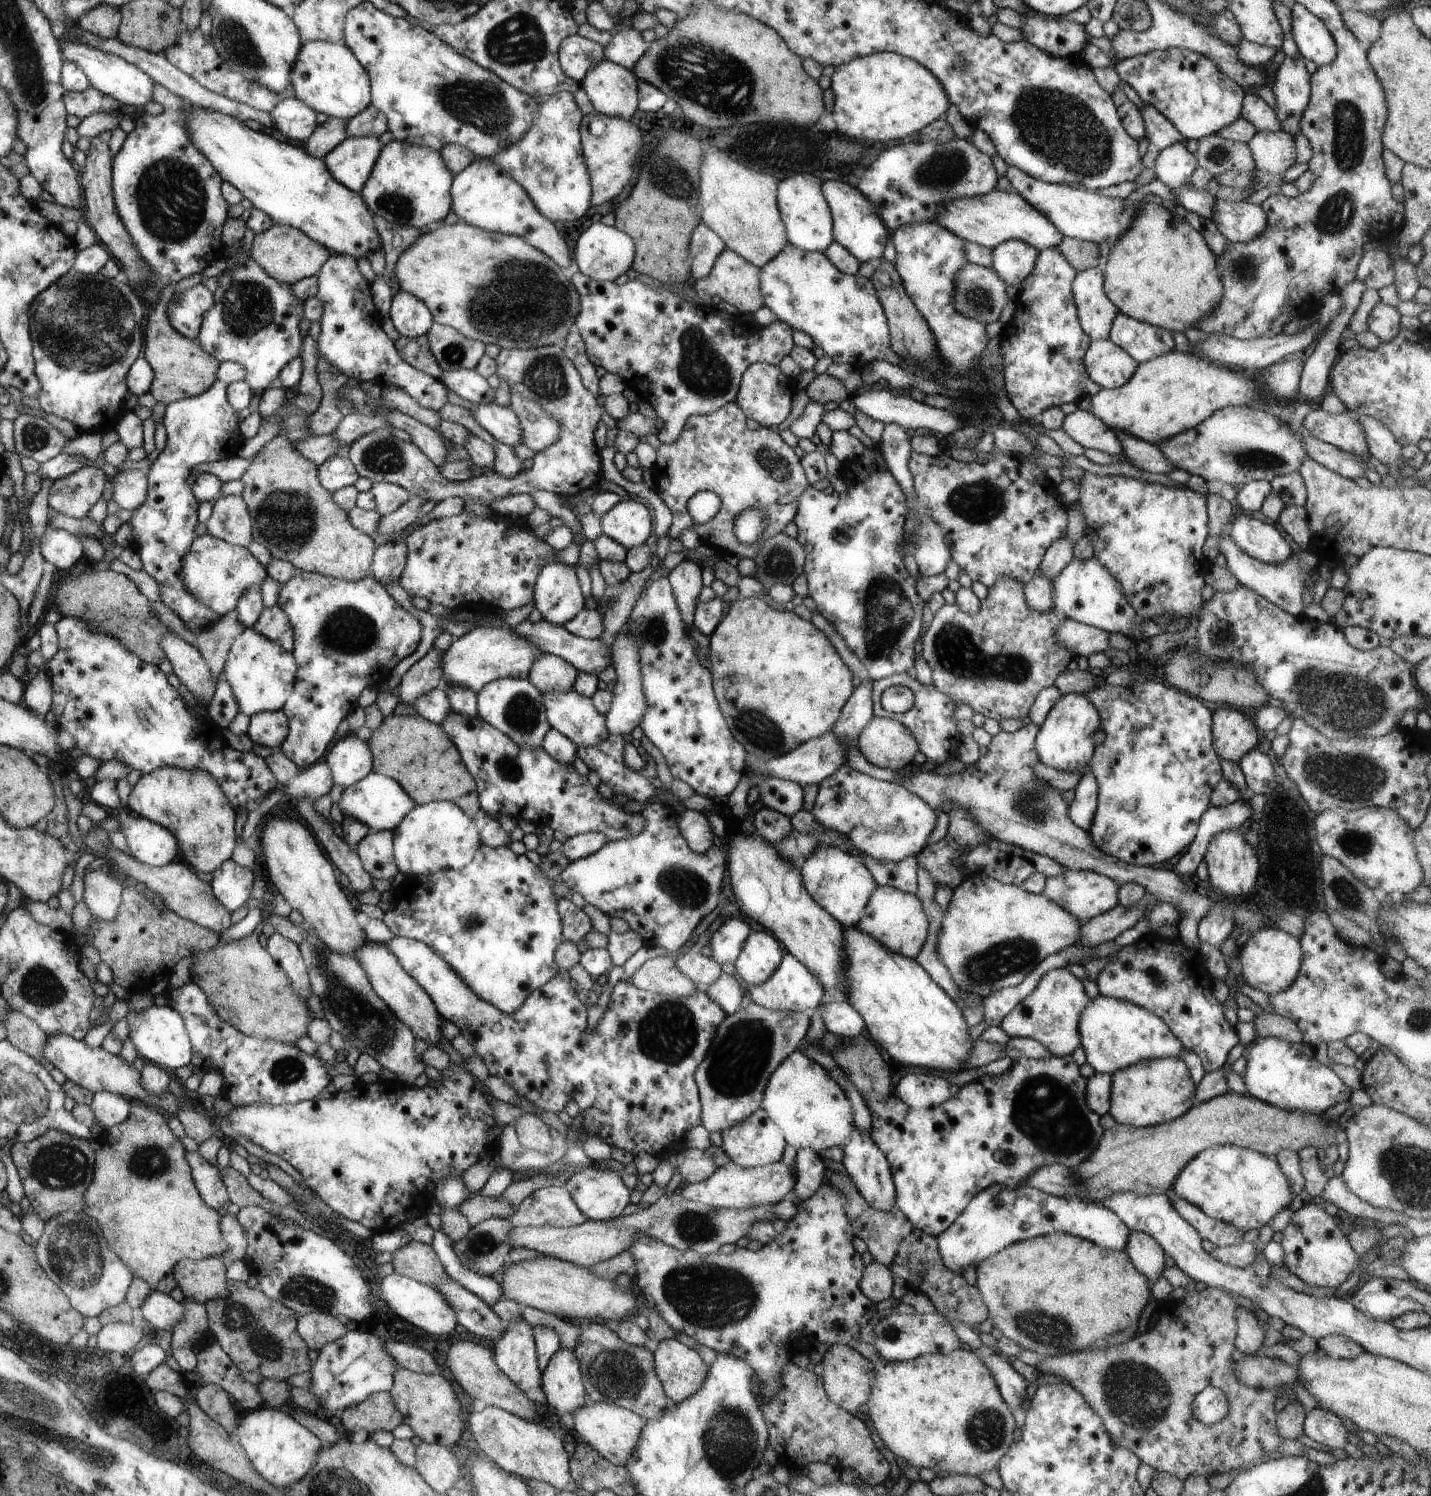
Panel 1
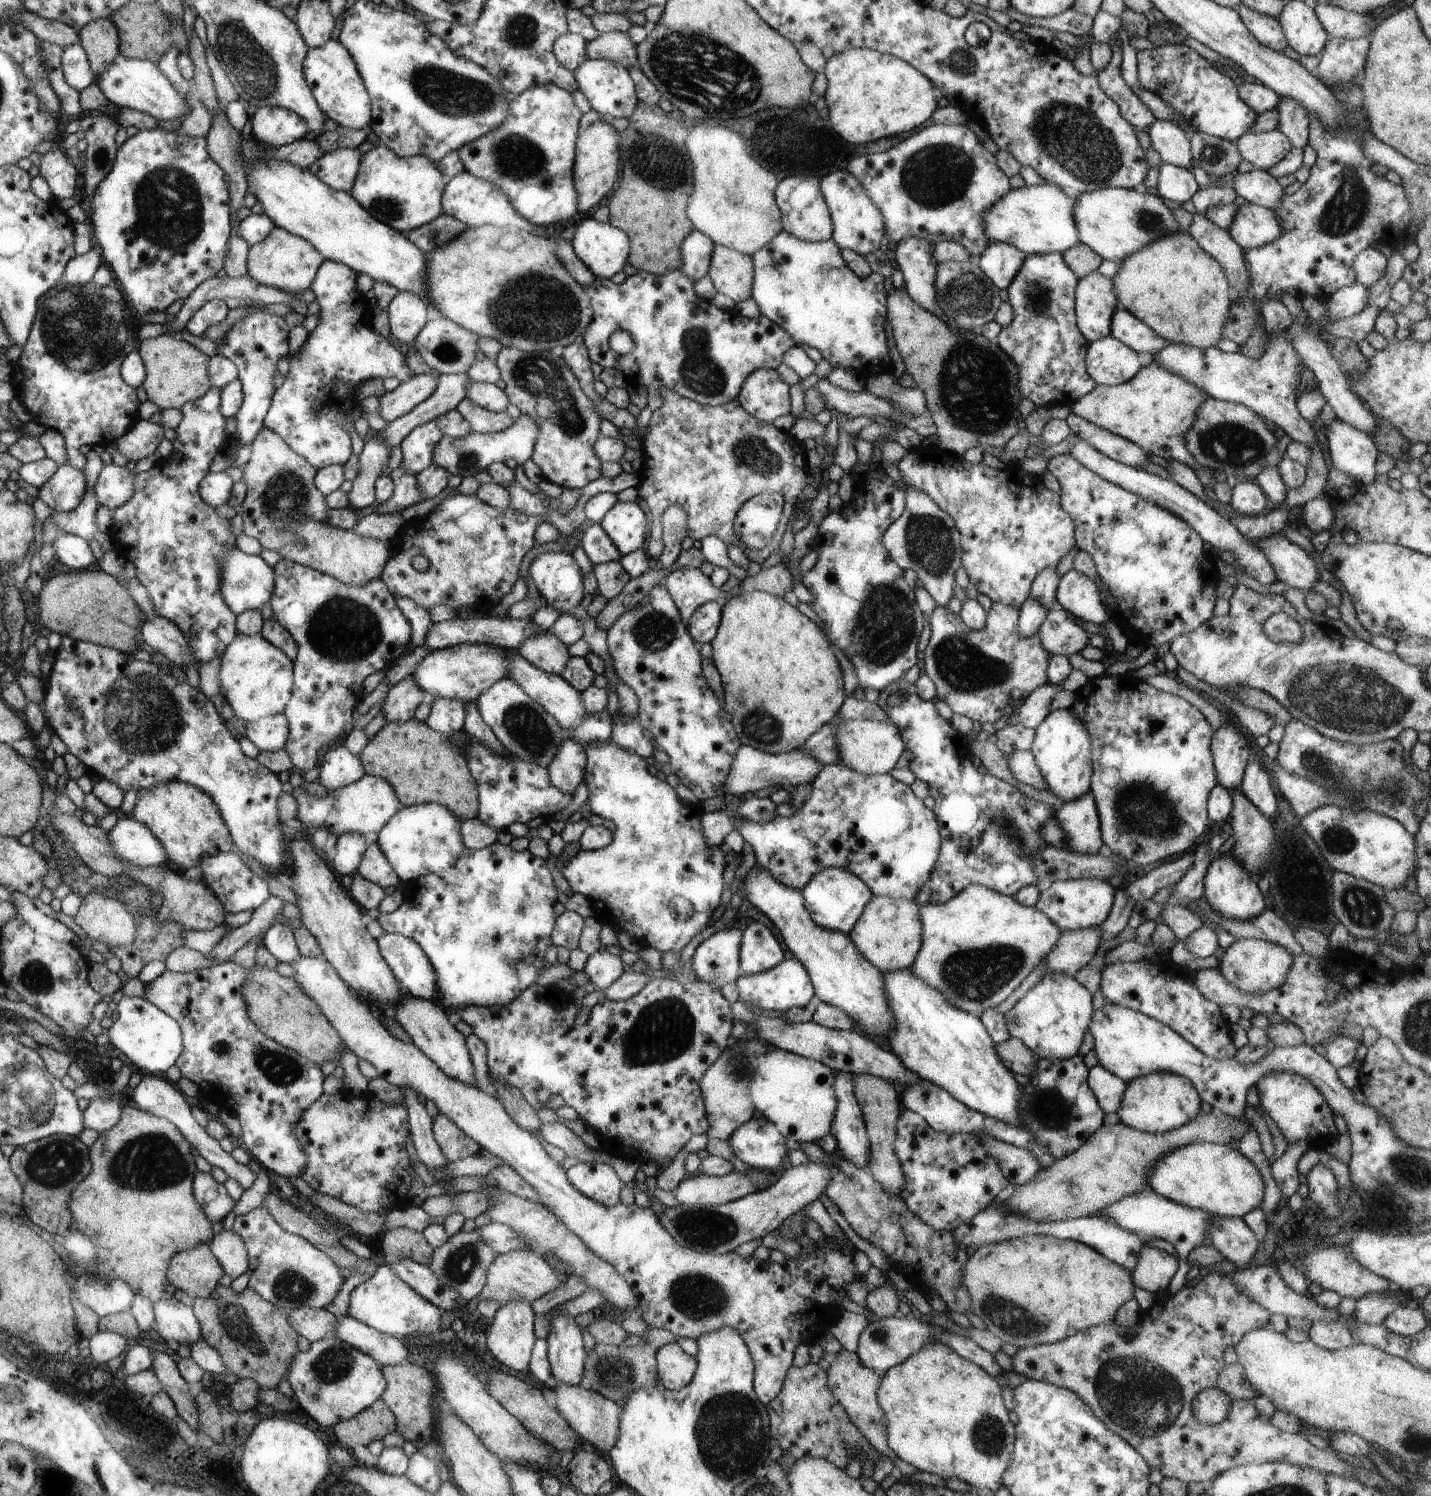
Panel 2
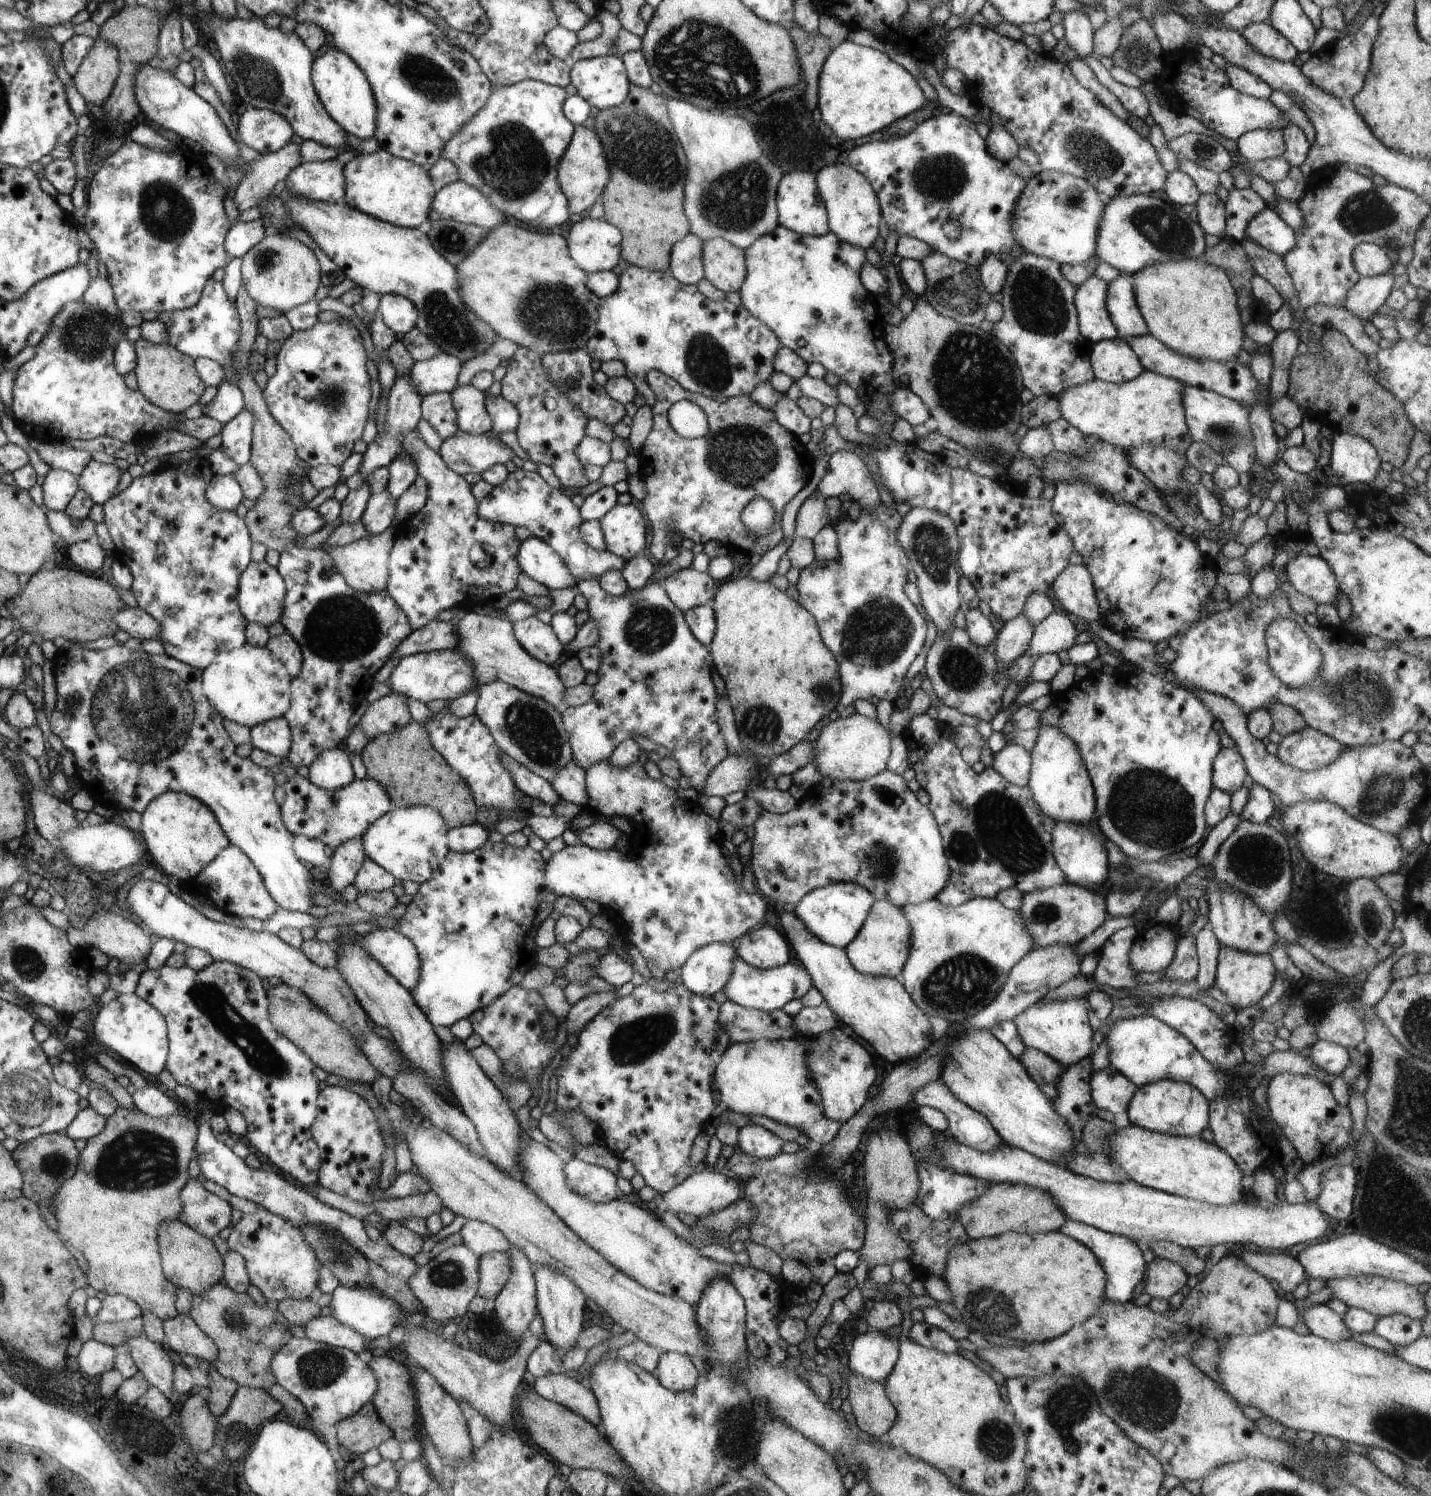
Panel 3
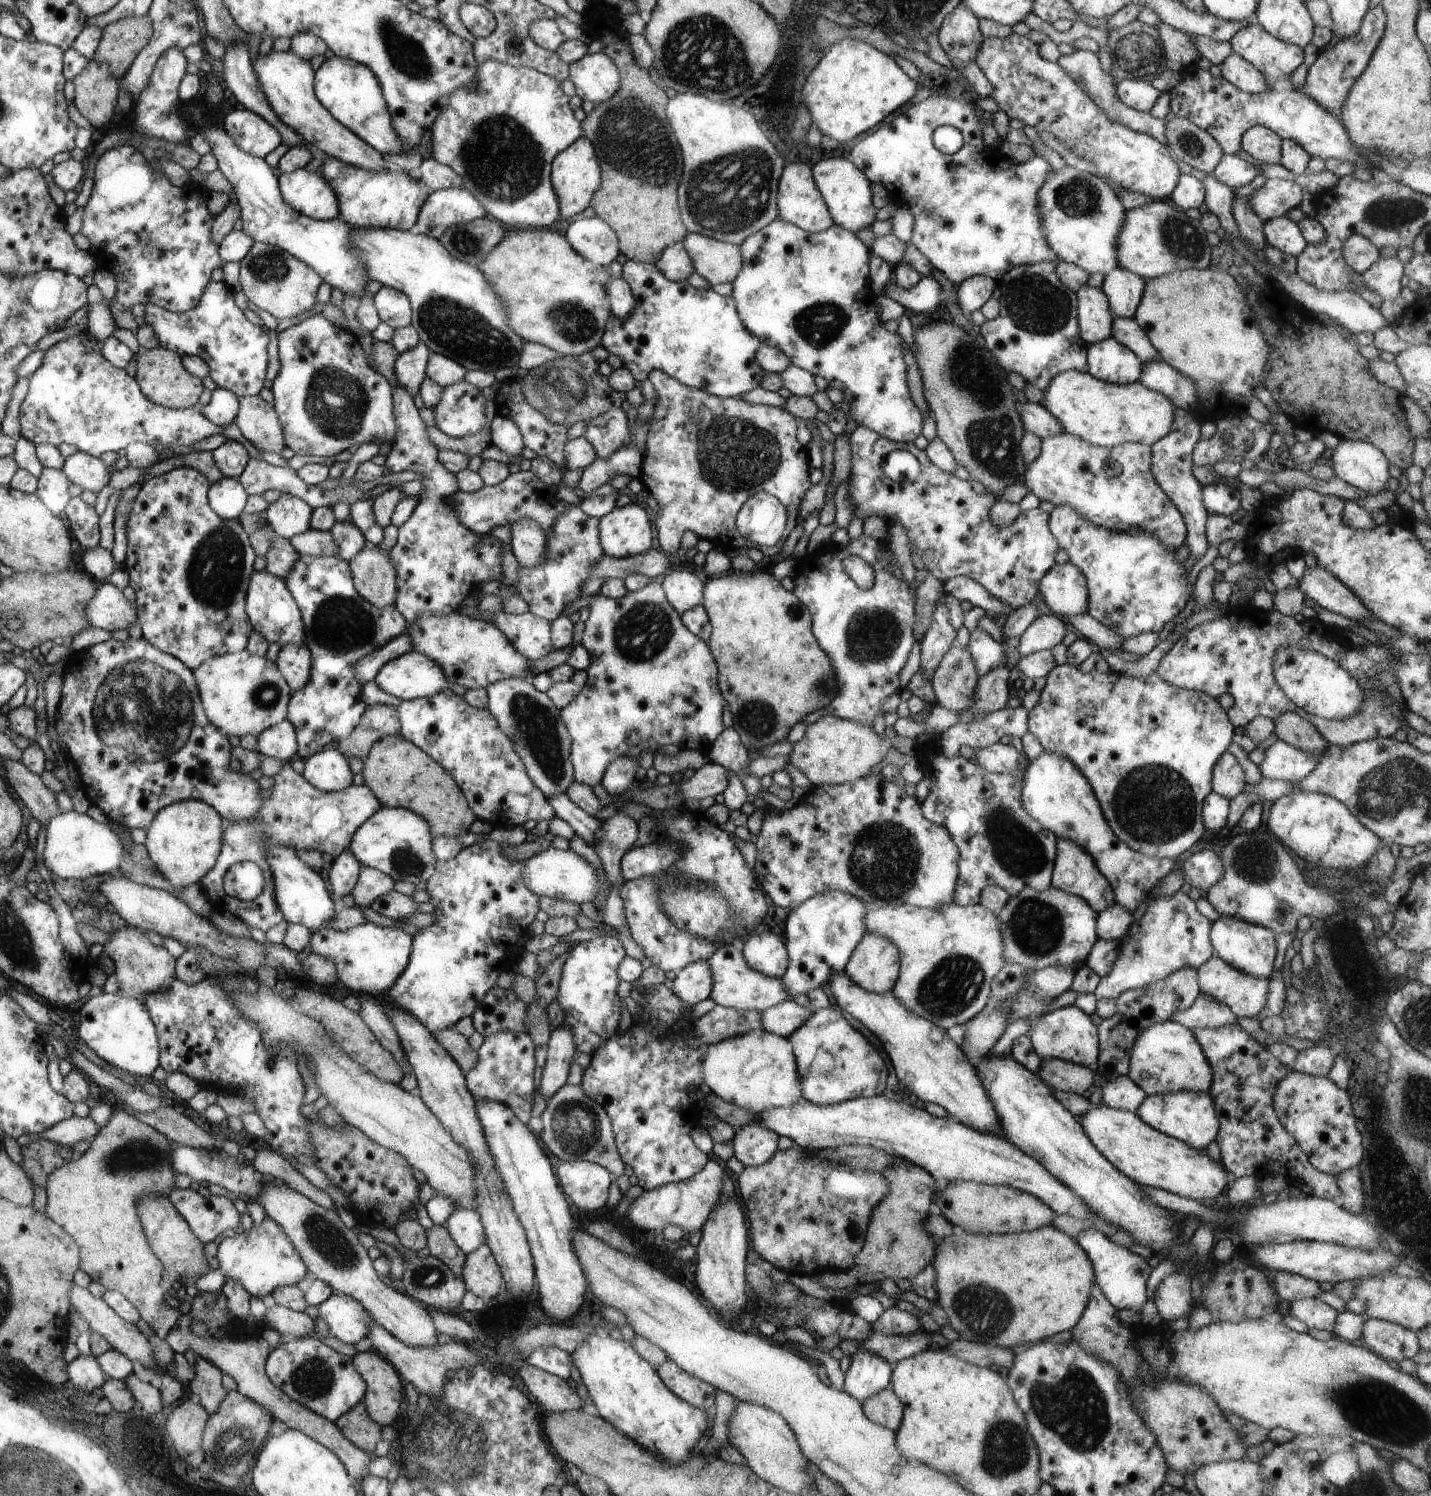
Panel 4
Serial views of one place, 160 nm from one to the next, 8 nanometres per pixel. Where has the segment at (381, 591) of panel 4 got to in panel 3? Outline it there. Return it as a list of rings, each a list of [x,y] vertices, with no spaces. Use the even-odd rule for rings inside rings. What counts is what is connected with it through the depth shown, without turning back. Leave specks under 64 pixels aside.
[[[390,526],[380,534],[344,546],[324,547],[323,544],[320,550],[333,560],[333,570],[345,577],[355,590],[373,593],[384,590],[389,583],[389,554],[395,544],[395,527]]]

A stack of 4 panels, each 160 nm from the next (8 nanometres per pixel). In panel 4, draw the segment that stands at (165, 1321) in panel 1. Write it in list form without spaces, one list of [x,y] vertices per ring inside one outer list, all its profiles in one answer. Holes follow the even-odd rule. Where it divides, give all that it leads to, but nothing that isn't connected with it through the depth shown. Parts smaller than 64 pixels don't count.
[[[181,1315],[176,1326],[165,1336],[170,1348],[175,1353],[184,1354],[188,1350],[192,1350],[196,1356],[210,1361],[216,1368],[219,1368],[223,1372],[224,1376],[230,1376],[230,1378],[237,1381],[236,1390],[240,1391],[245,1397],[251,1398],[266,1410],[269,1410],[274,1419],[285,1422],[288,1428],[297,1428],[299,1431],[313,1437],[321,1445],[325,1445],[326,1448],[337,1453],[344,1462],[345,1467],[353,1473],[355,1479],[363,1478],[368,1473],[367,1465],[371,1454],[352,1444],[332,1421],[302,1406],[269,1379],[265,1371],[265,1364],[269,1352],[273,1348],[268,1345],[265,1339],[228,1340],[218,1339],[210,1335],[207,1337],[197,1336],[192,1331],[193,1323],[190,1315]]]

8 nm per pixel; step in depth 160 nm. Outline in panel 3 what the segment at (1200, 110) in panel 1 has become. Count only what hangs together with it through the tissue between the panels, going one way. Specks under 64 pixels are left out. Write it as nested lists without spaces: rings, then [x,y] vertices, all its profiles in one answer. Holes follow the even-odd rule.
[[[1184,48],[1180,53],[1167,52],[1163,71],[1153,79],[1168,108],[1179,115],[1188,115],[1199,120],[1206,128],[1224,138],[1238,140],[1243,134],[1256,129],[1280,129],[1292,123],[1281,110],[1270,102],[1238,92],[1230,83],[1227,72],[1204,59],[1196,50]]]

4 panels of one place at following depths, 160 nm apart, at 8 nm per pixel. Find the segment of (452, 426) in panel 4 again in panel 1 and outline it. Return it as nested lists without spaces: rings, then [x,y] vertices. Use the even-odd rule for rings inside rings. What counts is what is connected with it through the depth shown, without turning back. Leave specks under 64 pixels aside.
[[[496,403],[480,404],[478,408],[470,410],[478,424],[491,434],[497,442],[511,447],[522,445],[523,430],[521,420],[513,408],[503,407]]]

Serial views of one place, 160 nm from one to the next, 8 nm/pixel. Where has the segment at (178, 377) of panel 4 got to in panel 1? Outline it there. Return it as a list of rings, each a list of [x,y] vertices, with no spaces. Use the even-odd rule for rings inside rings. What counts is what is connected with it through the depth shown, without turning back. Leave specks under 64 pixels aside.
[[[177,282],[164,284],[157,305],[149,314],[149,322],[145,324],[145,346],[141,355],[152,367],[154,380],[151,384],[150,394],[157,402],[166,405],[188,397],[201,395],[209,390],[218,380],[218,370],[221,361],[214,355],[206,352],[200,340],[182,336],[170,324],[167,311],[169,302],[173,298]]]

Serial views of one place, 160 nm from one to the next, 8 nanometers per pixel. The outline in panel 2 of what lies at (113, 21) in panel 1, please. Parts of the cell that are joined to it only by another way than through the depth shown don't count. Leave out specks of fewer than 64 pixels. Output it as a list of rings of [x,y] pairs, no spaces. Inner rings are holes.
[[[110,17],[96,19],[85,24],[79,30],[79,44],[88,53],[91,68],[95,74],[95,80],[97,80],[97,76],[103,71],[103,68],[107,68],[107,63],[113,62],[116,59],[116,54],[122,50],[122,48],[118,48],[118,46],[121,46],[121,42],[118,42],[117,25],[113,23]]]

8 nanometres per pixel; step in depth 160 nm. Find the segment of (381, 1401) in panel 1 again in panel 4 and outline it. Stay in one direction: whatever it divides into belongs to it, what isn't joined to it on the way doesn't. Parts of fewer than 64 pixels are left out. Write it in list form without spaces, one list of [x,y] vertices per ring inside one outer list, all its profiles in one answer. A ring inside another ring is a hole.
[[[363,1402],[358,1403],[333,1423],[352,1444],[368,1454],[372,1455],[382,1440],[382,1426],[369,1415]]]

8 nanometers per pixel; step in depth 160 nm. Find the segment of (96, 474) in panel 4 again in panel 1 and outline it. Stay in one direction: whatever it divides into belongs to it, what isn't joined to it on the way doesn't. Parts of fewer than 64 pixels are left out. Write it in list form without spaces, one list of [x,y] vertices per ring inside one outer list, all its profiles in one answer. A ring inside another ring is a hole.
[[[140,469],[121,471],[114,482],[113,499],[124,510],[137,510],[149,494],[148,474]]]

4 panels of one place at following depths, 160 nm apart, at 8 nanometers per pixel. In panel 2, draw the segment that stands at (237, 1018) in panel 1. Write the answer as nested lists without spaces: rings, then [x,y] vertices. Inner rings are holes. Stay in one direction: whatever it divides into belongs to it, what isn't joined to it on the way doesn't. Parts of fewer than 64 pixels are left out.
[[[255,964],[249,968],[249,977],[246,978],[241,993],[253,1023],[275,1041],[301,1053],[307,1059],[322,1064],[327,1060],[339,1059],[339,1054],[345,1051],[346,1046],[340,1033],[326,1018],[322,1008],[297,983],[293,977],[284,977],[275,968],[261,967]]]

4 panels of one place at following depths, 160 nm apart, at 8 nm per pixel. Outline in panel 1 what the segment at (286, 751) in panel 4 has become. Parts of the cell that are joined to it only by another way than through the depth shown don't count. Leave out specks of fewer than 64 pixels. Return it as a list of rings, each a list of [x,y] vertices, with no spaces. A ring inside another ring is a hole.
[[[282,709],[253,714],[249,717],[247,735],[254,745],[278,749],[289,736],[289,717]]]

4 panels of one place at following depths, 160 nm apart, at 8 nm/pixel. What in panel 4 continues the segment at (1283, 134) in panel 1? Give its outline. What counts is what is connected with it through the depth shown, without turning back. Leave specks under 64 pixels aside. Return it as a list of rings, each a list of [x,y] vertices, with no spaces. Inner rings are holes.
[[[1255,126],[1243,134],[1241,148],[1258,162],[1279,164],[1281,140],[1282,138],[1274,131],[1266,127]]]

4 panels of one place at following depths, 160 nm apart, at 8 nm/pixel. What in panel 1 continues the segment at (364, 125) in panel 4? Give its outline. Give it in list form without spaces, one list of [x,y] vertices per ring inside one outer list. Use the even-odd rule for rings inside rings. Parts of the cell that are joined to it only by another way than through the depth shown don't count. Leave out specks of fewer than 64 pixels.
[[[304,41],[289,74],[295,97],[329,117],[351,119],[371,104],[371,80],[347,45]]]

